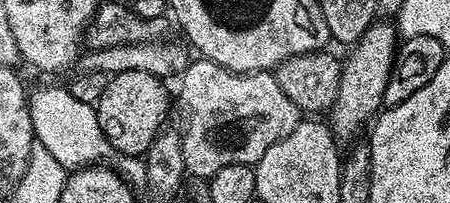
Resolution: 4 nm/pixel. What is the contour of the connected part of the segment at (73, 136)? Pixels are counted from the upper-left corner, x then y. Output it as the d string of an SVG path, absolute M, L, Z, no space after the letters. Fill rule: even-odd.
M48 86L45 90L28 94L28 111L35 141L46 148L46 152L50 152L50 156L54 156L64 170L83 170L86 166L111 163L111 158L114 158L112 146L104 138L95 105L91 101L83 102L78 95L60 86Z

